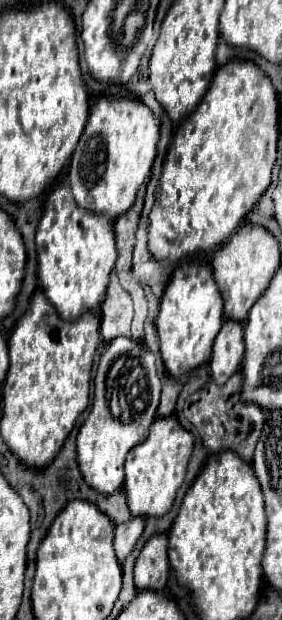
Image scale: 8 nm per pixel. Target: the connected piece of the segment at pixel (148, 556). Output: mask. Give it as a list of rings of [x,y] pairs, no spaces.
[[[153,534],[135,560],[135,586],[139,590],[163,590],[169,576],[167,534]]]

